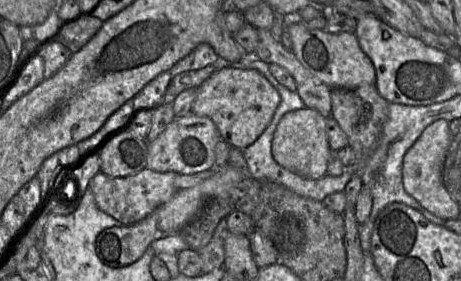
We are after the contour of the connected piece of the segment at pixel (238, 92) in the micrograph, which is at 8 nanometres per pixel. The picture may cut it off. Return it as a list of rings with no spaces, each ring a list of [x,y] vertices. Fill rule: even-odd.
[[[228,66],[215,71],[197,88],[191,112],[210,118],[222,139],[231,147],[244,150],[268,127],[280,100],[278,90],[259,71]]]

